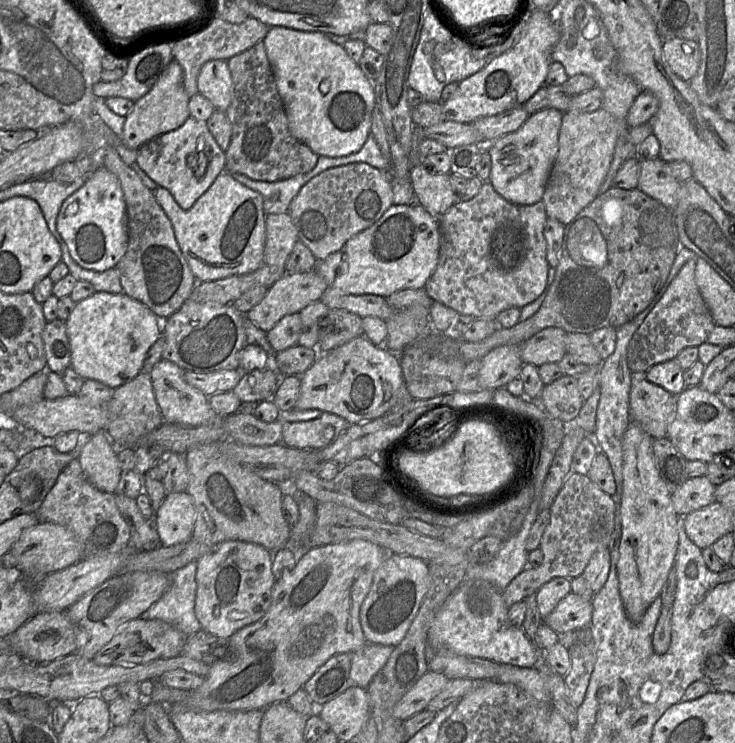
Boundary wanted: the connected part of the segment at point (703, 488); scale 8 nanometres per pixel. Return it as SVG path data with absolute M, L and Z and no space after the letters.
M704 475L688 478L672 496L676 513L684 517L716 501L716 486Z

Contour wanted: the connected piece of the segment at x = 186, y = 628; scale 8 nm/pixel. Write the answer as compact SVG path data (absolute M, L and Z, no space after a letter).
M192 561L170 575L170 587L152 604L141 618L162 620L190 637L202 629L195 614L198 562Z

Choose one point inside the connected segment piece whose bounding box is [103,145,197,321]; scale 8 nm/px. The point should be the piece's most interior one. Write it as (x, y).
(153, 270)

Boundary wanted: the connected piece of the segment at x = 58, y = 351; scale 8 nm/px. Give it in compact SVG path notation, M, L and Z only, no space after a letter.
M64 321L46 323L42 340L46 355L46 368L61 375L71 364L71 348Z

